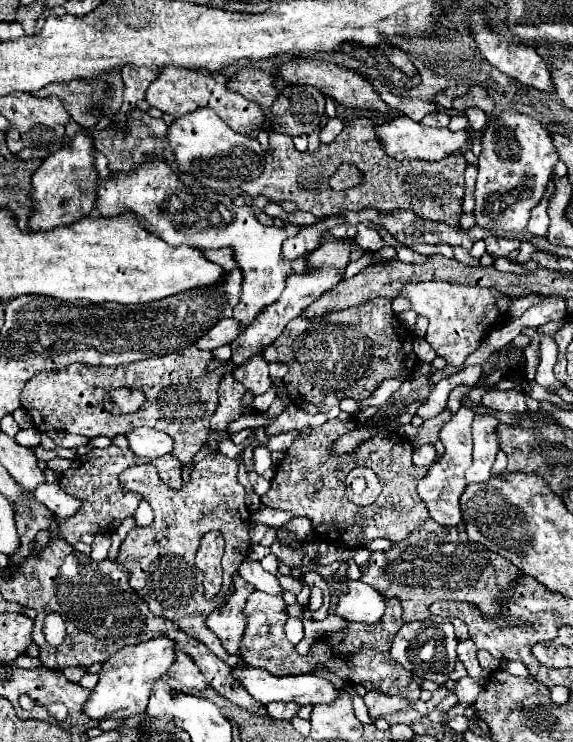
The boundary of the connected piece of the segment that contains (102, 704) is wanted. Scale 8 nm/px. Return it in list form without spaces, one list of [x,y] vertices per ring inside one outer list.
[[[155,638],[151,642],[143,642],[137,646],[121,648],[111,660],[107,660],[99,672],[99,682],[93,688],[89,700],[83,704],[83,712],[91,720],[125,720],[137,714],[143,714],[147,708],[147,700],[151,696],[151,686],[159,680],[169,666],[175,662],[173,642],[167,638]]]

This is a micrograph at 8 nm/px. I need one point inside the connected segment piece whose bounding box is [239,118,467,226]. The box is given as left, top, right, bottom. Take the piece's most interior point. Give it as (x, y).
(434, 190)

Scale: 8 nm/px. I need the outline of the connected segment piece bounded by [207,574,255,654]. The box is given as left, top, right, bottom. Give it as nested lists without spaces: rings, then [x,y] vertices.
[[[235,574],[233,580],[237,586],[235,594],[229,598],[227,606],[217,608],[207,616],[207,628],[211,628],[211,632],[215,632],[215,636],[221,638],[221,644],[227,652],[239,654],[239,642],[245,630],[245,614],[241,610],[245,606],[247,594],[251,594],[255,588],[249,582],[245,582],[239,574]]]

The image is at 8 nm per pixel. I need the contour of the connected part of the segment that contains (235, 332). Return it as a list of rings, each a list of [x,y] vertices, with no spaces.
[[[223,318],[221,322],[217,322],[203,338],[199,338],[195,342],[197,348],[201,350],[215,350],[219,346],[225,346],[225,344],[231,344],[233,340],[237,340],[239,336],[239,322],[235,318]]]

